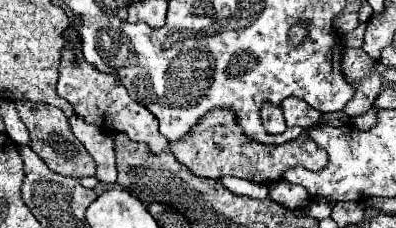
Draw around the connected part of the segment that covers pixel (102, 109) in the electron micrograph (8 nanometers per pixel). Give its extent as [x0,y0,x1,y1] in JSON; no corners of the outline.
[57,16,169,154]

